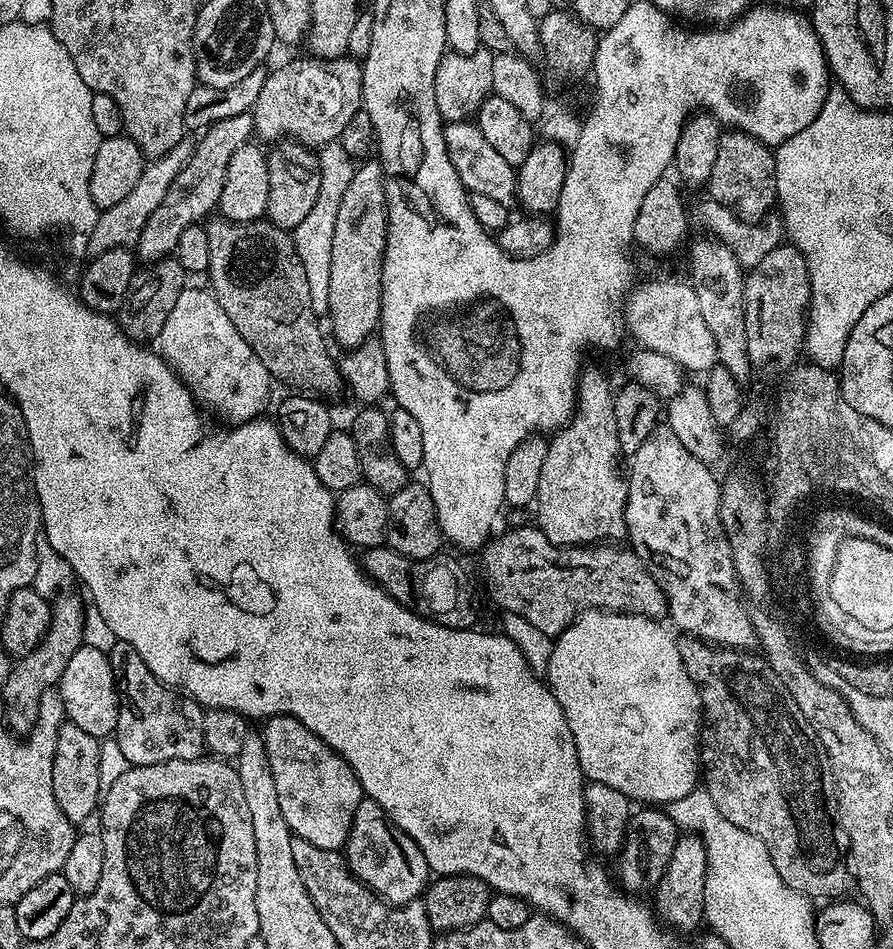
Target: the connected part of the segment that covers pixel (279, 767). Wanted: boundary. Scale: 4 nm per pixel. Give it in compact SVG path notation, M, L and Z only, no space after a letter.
M269 716L263 721L262 735L266 754L270 758L270 770L274 773L274 787L278 789L282 818L286 818L286 826L290 826L293 836L322 850L334 852L343 849L348 843L350 826L354 822L354 810L358 810L358 802L365 799L352 767L333 748L326 746L326 742L318 738L318 734L302 726L302 722L298 722L298 718L293 716Z

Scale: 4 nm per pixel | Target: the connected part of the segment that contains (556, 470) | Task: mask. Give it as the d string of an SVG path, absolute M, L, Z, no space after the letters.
M581 367L576 377L576 411L571 420L548 440L546 463L542 466L542 474L538 474L534 524L552 544L587 546L597 542L620 542L627 537L624 511L628 501L628 481L622 468L620 472L622 453L618 442L618 422L614 422L613 395L602 369Z

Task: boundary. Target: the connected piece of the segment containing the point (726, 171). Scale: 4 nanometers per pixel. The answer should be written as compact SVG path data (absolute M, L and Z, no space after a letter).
M728 130L720 137L718 159L706 185L711 199L731 208L741 220L759 222L773 211L776 199L776 158L773 149L745 132Z

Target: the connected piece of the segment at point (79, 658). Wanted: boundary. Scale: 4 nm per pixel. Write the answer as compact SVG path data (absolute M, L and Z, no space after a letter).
M86 643L74 650L66 670L62 670L59 692L64 712L68 715L65 716L67 723L79 726L81 730L86 730L86 734L94 734L97 738L108 738L115 733L120 695L116 693L116 679L107 652L94 650L94 646Z

